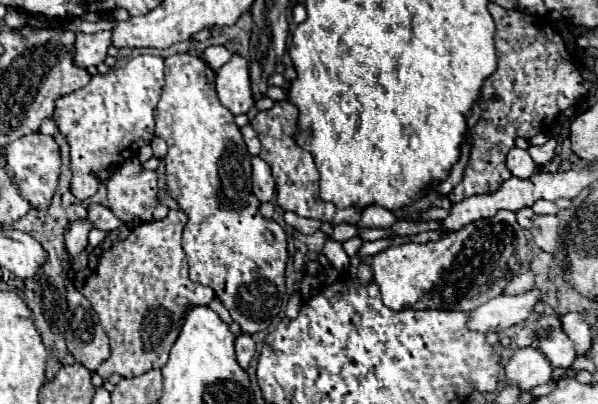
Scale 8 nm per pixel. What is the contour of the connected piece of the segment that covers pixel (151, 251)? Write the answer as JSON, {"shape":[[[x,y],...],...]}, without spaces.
{"shape":[[[170,210],[162,220],[134,226],[128,238],[116,242],[100,258],[96,274],[92,274],[80,290],[90,300],[110,338],[112,354],[96,372],[104,380],[114,372],[132,378],[152,368],[162,368],[188,310],[212,302],[214,290],[188,278],[188,260],[180,246],[186,220],[184,212]]]}

